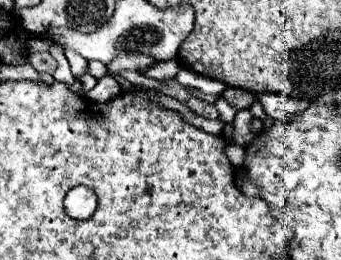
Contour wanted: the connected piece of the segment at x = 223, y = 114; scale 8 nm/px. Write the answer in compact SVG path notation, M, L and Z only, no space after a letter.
M220 97L216 102L215 106L219 111L219 120L224 124L230 123L237 110L232 107L223 97Z

